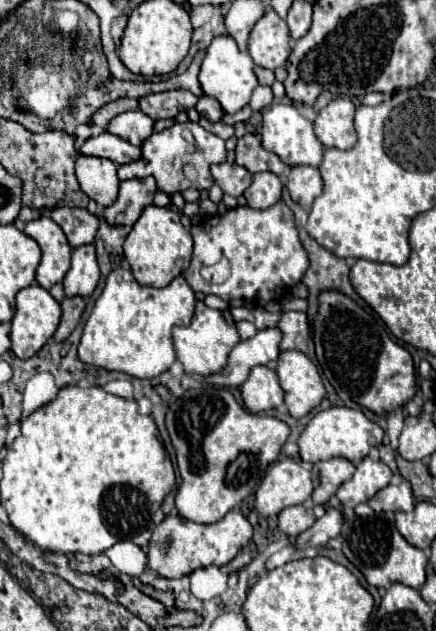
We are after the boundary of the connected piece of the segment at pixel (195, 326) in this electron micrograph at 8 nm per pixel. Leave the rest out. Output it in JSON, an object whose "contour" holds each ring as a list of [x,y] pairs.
{"contour":[[[198,302],[196,314],[190,326],[174,328],[172,334],[174,334],[174,348],[178,354],[178,360],[182,362],[186,374],[198,374],[198,376],[210,376],[210,374],[222,372],[226,368],[230,350],[240,342],[240,336],[236,332],[230,312],[212,310],[204,302]]]}

